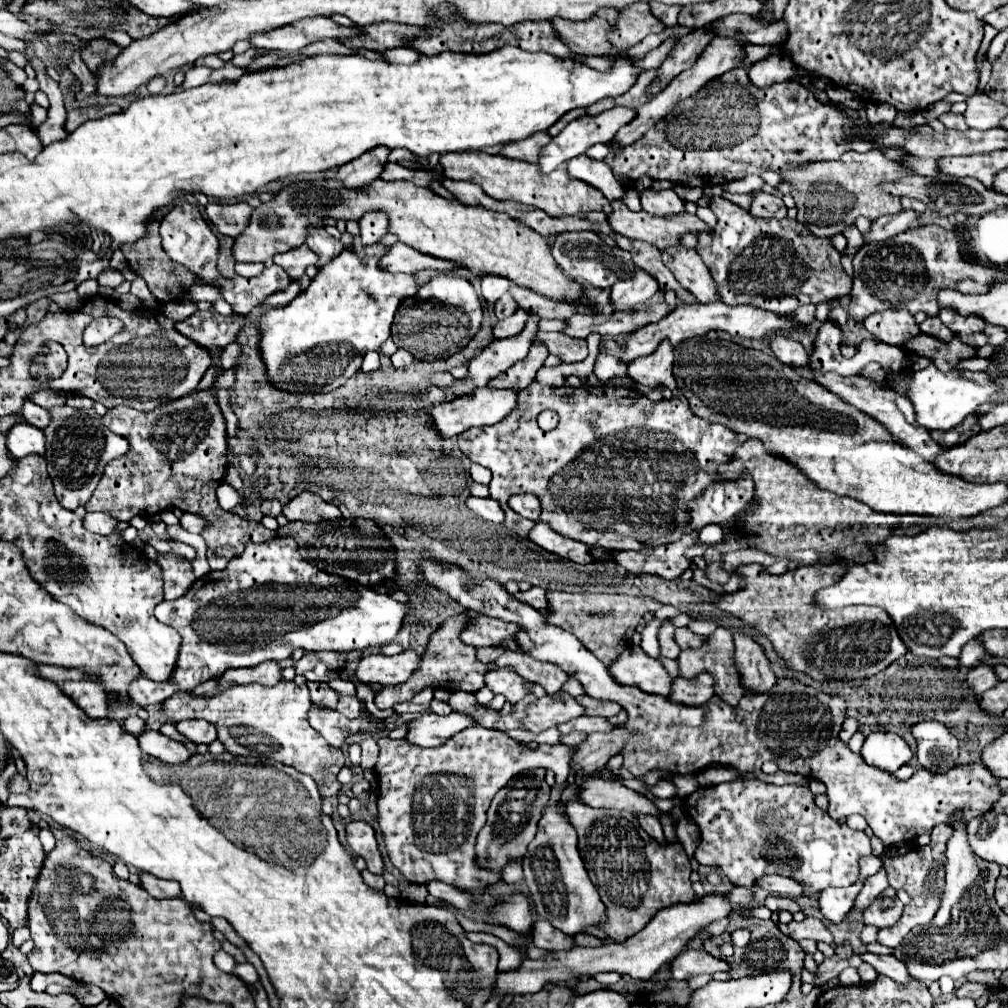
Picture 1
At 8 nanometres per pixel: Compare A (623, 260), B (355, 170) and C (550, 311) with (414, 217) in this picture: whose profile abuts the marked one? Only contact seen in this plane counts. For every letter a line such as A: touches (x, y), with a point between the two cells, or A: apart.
A: touches (561, 268)
B: touches (352, 187)
C: touches (545, 296)

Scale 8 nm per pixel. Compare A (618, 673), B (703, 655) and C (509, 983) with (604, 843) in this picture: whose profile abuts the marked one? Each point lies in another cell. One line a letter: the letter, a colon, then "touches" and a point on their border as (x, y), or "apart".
A: apart
B: apart
C: touches (649, 921)

